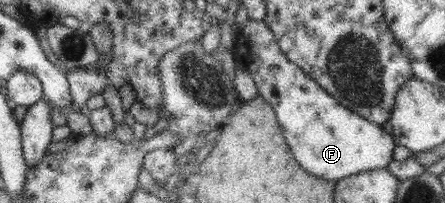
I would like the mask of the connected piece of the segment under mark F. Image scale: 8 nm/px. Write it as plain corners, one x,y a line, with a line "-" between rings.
250,17
248,22
239,28
238,34
246,38
252,56
259,54
259,61
249,65
247,70
255,81
258,95
262,96
274,108
278,123
282,127
281,132
291,154
304,171
336,183
345,177
357,175
357,173
384,169
393,160
393,151
397,146
393,135
388,134
382,126
346,109
295,63
292,63
282,53
276,37
264,21
254,20

